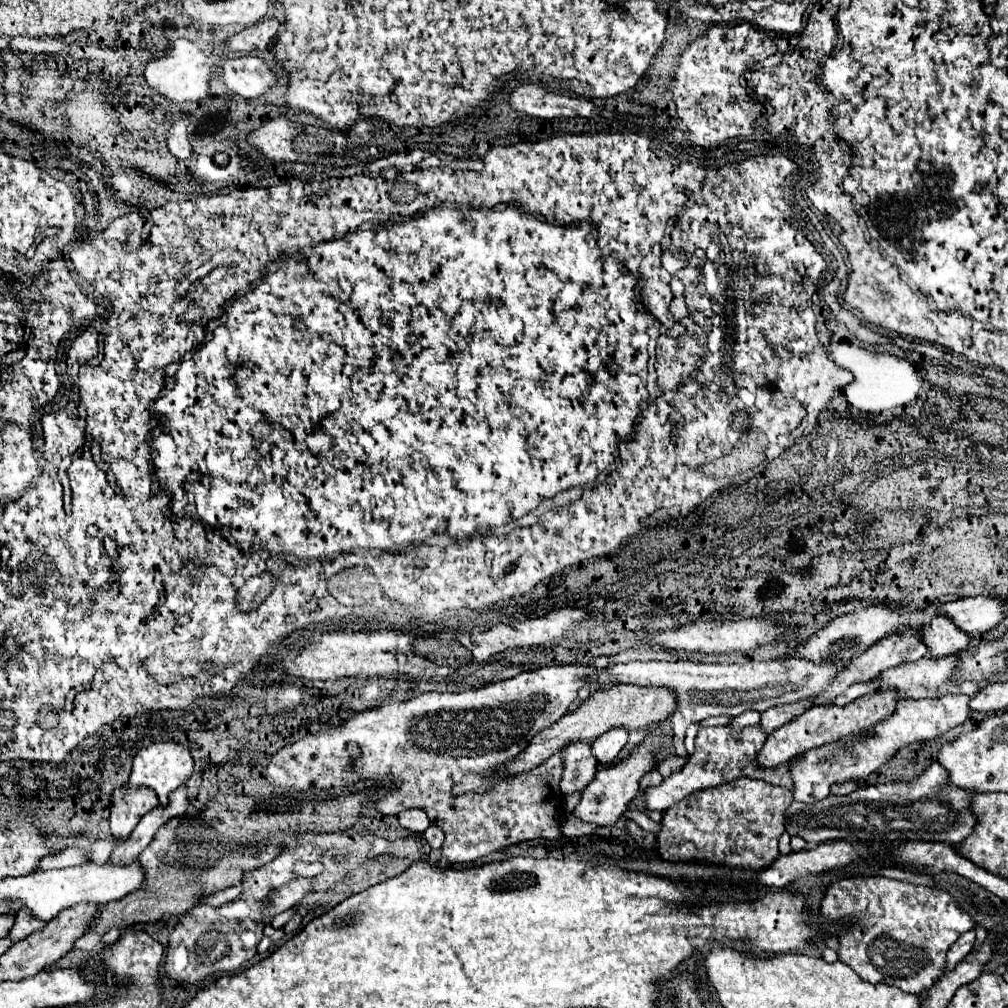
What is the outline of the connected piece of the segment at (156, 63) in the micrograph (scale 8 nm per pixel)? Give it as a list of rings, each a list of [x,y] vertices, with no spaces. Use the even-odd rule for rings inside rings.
[[[178,39],[170,53],[166,53],[160,59],[154,59],[146,65],[144,77],[154,87],[158,93],[162,93],[170,101],[200,101],[210,95],[210,77],[212,77],[212,67],[208,65],[208,57],[188,39]]]

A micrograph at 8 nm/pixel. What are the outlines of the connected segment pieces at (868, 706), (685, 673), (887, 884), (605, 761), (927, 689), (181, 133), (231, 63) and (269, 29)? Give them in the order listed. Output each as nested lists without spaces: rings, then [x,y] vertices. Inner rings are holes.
[[[876,691],[876,693],[868,693],[858,697],[856,701],[852,701],[846,707],[810,707],[806,713],[798,715],[796,719],[792,719],[790,723],[778,727],[776,731],[772,731],[764,743],[764,747],[758,751],[756,761],[760,767],[778,767],[802,753],[806,753],[808,749],[832,743],[832,741],[840,741],[844,737],[852,739],[854,735],[858,735],[864,729],[872,729],[872,725],[876,725],[878,721],[886,719],[896,705],[898,697],[894,697],[894,693],[886,693],[886,691]]]
[[[632,661],[626,665],[610,665],[612,679],[620,683],[632,683],[642,687],[666,687],[676,697],[676,709],[672,713],[674,727],[675,753],[687,755],[684,745],[686,729],[692,723],[698,723],[712,715],[740,715],[746,709],[766,711],[778,705],[796,703],[798,699],[820,693],[828,681],[844,667],[846,663],[822,663],[814,665],[810,661],[768,661],[768,663],[694,663],[694,661]]]
[[[888,877],[832,883],[822,901],[822,913],[832,921],[848,921],[850,925],[840,935],[838,955],[842,963],[870,983],[888,983],[908,993],[930,989],[946,963],[946,949],[974,927],[972,917],[960,911],[946,891]]]
[[[612,729],[608,733],[604,733],[602,737],[596,737],[592,741],[592,755],[598,761],[598,765],[610,765],[618,753],[622,751],[622,747],[628,741],[628,731],[626,729]]]
[[[922,657],[914,663],[902,663],[894,669],[888,669],[886,673],[880,673],[878,679],[882,687],[886,689],[888,685],[894,685],[896,689],[906,689],[906,697],[910,699],[922,699],[922,697],[940,697],[940,695],[950,695],[950,693],[964,693],[964,695],[974,695],[976,691],[982,689],[982,685],[950,685],[950,673],[954,671],[956,657]]]
[[[182,115],[182,119],[178,121],[178,125],[174,125],[168,131],[168,149],[178,157],[178,159],[188,159],[192,157],[192,143],[188,139],[186,127],[190,123],[190,115]]]
[[[246,55],[240,59],[228,59],[222,67],[222,81],[226,87],[246,99],[264,95],[268,89],[278,85],[278,77],[268,69],[266,61],[256,55]]]
[[[276,17],[264,19],[252,27],[242,29],[240,33],[236,33],[234,37],[230,37],[230,41],[226,43],[232,51],[242,51],[242,53],[250,53],[250,51],[264,51],[272,45],[274,37],[278,35],[280,29],[280,21]]]

